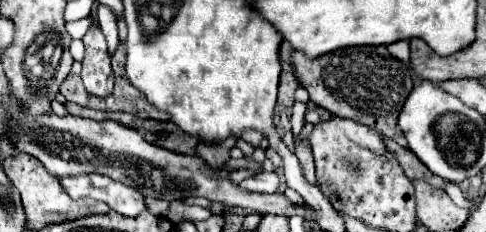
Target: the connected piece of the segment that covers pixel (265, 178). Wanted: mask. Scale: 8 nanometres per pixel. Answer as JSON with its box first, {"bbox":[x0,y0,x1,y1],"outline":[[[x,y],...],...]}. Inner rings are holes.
{"bbox":[240,172,280,192],"outline":[[[260,172],[256,176],[250,176],[246,180],[240,182],[240,186],[244,190],[250,190],[250,192],[276,192],[278,186],[280,186],[280,178],[276,172]]]}

